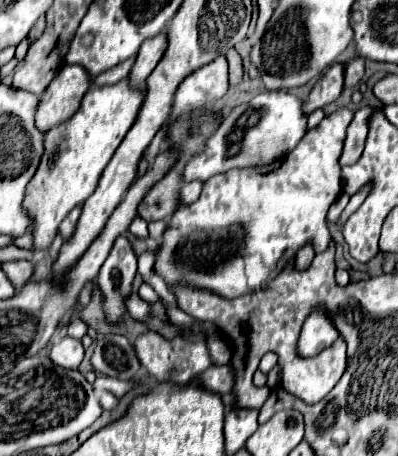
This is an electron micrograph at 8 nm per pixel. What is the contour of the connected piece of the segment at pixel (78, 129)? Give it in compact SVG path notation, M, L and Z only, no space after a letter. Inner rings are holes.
M128 78L114 86L94 86L84 94L80 110L70 120L46 132L44 156L26 188L24 198L24 208L34 218L34 250L46 250L52 244L54 234L66 214L76 204L84 204L94 192L104 168L112 160L126 132L136 122L136 116L144 104L144 92L144 86L130 86Z

